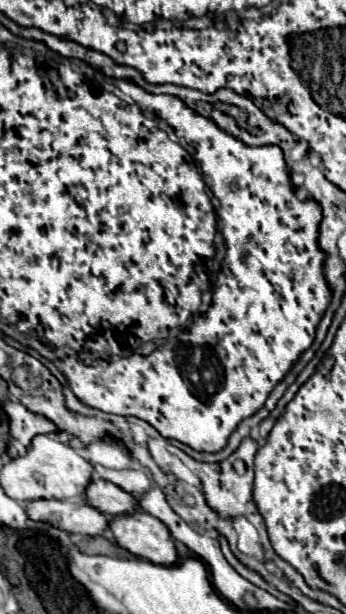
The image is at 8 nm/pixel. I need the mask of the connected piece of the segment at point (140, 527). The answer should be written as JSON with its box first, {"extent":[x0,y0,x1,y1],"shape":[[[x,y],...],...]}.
{"extent":[109,511,179,565],"shape":[[[145,511],[117,517],[109,523],[109,529],[115,543],[137,557],[159,565],[179,563],[179,551],[169,529],[165,529],[157,517],[149,517]]]}

